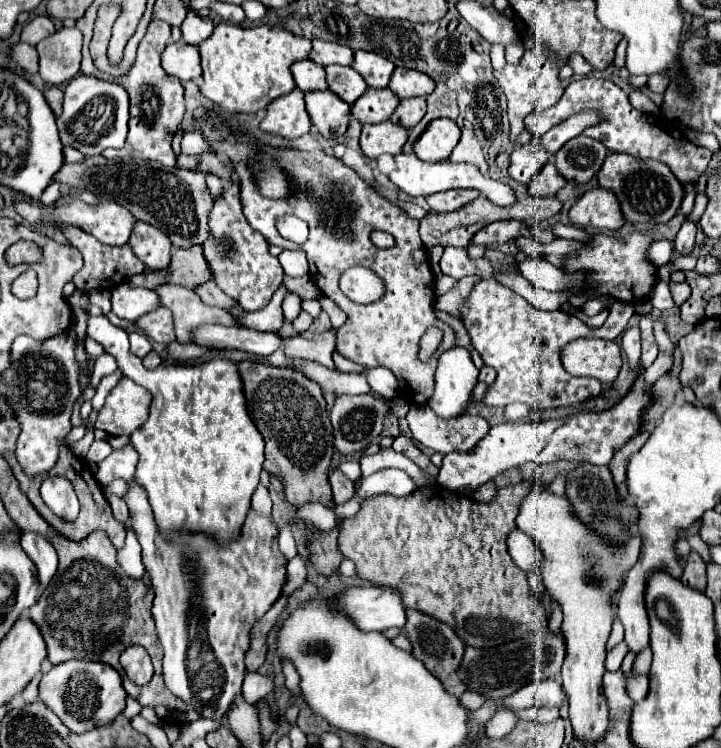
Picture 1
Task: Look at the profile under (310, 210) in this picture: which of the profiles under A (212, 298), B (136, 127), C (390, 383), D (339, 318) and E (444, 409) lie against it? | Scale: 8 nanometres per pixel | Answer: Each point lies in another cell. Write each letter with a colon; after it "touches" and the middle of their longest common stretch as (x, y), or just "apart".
A: apart
B: touches (177, 125)
C: touches (391, 372)
D: touches (339, 308)
E: touches (434, 381)

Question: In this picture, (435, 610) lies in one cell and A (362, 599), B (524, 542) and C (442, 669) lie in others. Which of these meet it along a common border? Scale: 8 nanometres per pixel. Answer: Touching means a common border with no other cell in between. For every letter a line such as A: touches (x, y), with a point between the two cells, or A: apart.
A: touches (393, 588)
B: touches (510, 555)
C: touches (441, 622)

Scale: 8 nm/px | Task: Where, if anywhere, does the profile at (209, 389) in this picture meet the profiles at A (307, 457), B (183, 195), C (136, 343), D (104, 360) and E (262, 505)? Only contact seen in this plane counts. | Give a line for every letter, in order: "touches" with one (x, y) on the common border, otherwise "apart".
A: touches (246, 404)
B: apart
C: touches (130, 349)
D: touches (113, 358)
E: touches (251, 495)

